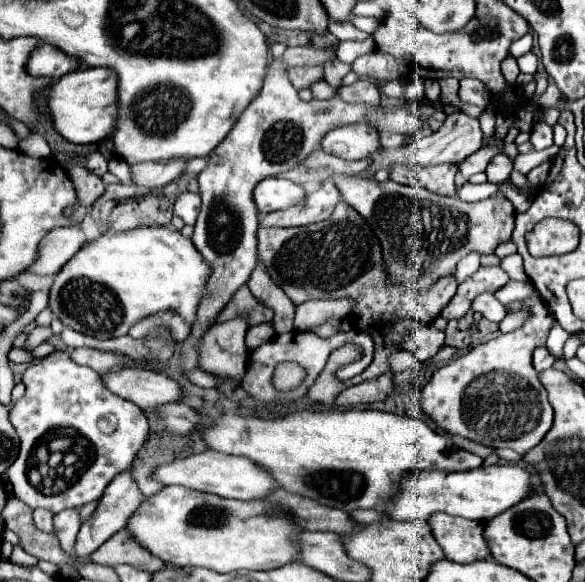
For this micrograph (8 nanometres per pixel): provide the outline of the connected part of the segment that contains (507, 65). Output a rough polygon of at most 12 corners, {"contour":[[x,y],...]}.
{"contour":[[508,55],[502,61],[502,73],[510,83],[510,89],[516,85],[520,73],[516,59]]}

